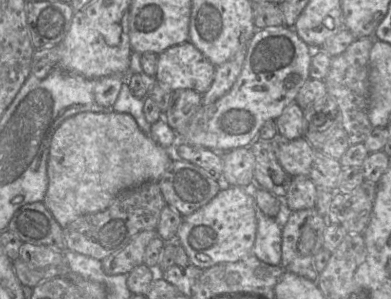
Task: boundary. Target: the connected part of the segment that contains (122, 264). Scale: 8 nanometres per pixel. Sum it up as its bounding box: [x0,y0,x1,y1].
[101,230,156,275]

